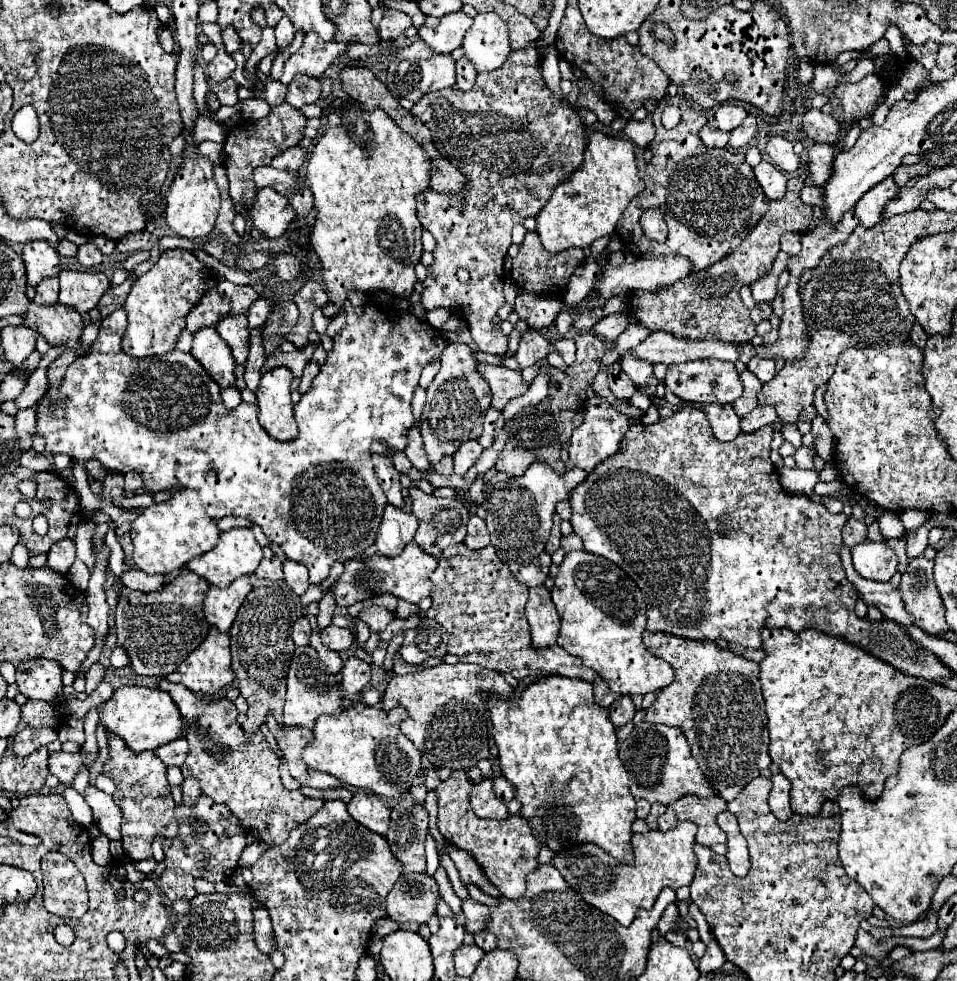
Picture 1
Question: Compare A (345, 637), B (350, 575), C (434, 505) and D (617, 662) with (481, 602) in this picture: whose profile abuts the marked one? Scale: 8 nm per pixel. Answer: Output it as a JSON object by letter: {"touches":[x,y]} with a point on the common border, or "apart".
{"A":"apart","B":{"touches":[430,578]},"C":{"touches":[451,556]},"D":{"touches":[579,657]}}

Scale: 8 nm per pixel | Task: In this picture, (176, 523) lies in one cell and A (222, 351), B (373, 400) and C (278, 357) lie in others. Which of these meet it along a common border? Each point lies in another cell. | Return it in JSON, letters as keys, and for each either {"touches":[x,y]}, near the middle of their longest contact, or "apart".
{"A":"apart","B":{"touches":[190,488]},"C":"apart"}

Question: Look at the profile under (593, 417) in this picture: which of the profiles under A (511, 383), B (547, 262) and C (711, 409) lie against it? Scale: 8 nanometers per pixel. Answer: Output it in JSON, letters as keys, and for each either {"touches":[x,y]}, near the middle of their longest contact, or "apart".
{"A":"apart","B":"apart","C":"apart"}

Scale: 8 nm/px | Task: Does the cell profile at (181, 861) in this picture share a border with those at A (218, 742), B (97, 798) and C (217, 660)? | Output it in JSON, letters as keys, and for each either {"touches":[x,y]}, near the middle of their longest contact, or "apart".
{"A":{"touches":[229,811]},"B":"apart","C":"apart"}

